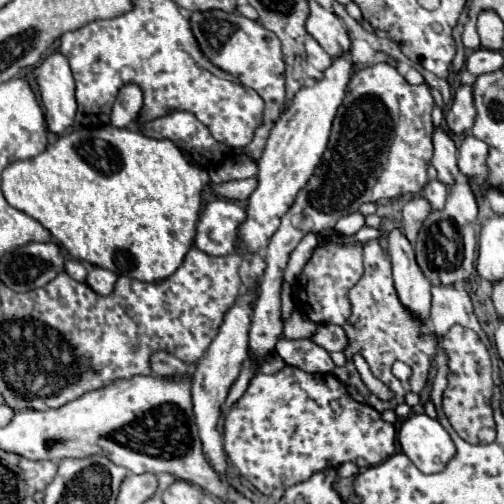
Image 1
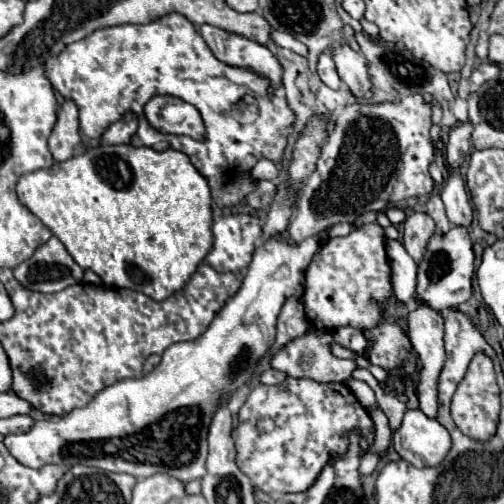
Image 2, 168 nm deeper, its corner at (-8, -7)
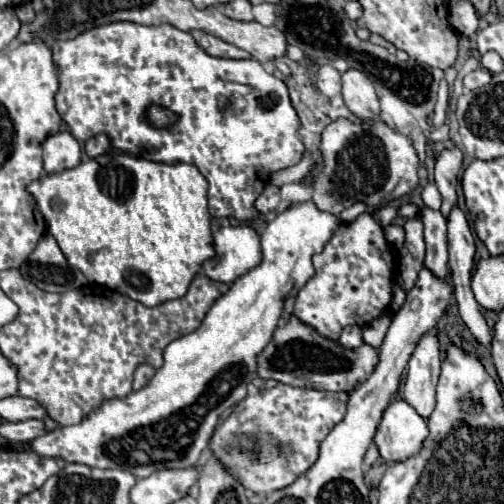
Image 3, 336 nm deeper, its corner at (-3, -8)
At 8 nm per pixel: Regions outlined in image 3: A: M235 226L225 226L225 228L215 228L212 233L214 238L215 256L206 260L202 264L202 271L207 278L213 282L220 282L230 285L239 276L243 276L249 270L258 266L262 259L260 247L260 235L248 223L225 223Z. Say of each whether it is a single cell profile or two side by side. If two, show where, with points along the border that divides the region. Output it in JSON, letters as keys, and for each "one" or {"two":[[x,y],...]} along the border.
{"A":"one"}

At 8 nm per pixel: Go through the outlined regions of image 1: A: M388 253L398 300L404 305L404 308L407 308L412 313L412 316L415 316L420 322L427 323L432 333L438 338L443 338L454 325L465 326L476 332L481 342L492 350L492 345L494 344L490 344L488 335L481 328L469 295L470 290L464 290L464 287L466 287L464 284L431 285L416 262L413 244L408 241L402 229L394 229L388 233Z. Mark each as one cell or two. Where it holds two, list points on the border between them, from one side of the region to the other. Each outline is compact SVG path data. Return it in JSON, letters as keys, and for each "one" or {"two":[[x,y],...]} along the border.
{"A":{"two":[[431,285],[430,304],[428,323]]}}

